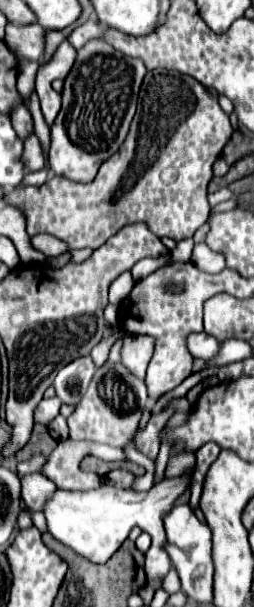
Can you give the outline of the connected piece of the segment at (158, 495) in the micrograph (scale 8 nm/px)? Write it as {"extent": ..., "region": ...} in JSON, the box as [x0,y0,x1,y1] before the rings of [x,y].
{"extent":[44,474,192,578],"region":[[[192,474],[162,480],[160,484],[152,486],[148,492],[132,492],[112,486],[100,486],[94,490],[56,490],[48,502],[44,504],[44,518],[48,532],[60,540],[62,544],[70,546],[74,552],[82,554],[90,562],[106,562],[120,544],[128,538],[134,526],[140,526],[144,532],[150,534],[152,543],[145,554],[145,573],[148,578],[164,578],[172,568],[168,562],[168,554],[164,554],[164,516],[172,510],[174,502],[192,486]]]}

